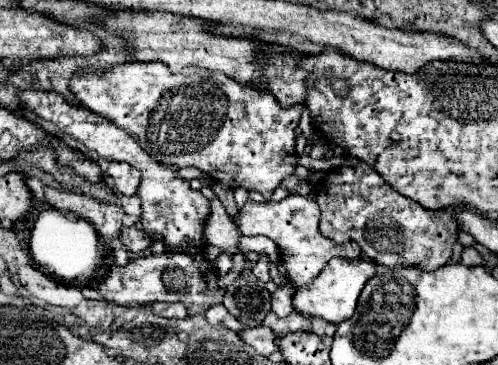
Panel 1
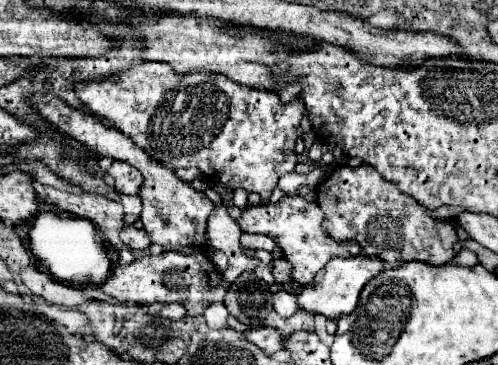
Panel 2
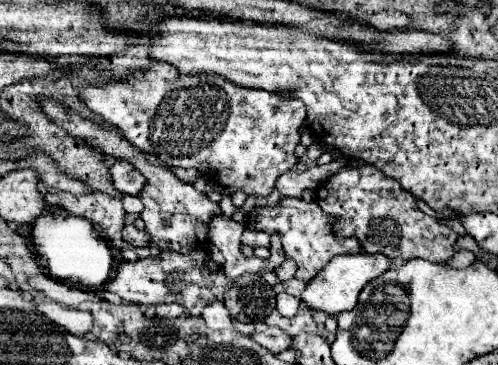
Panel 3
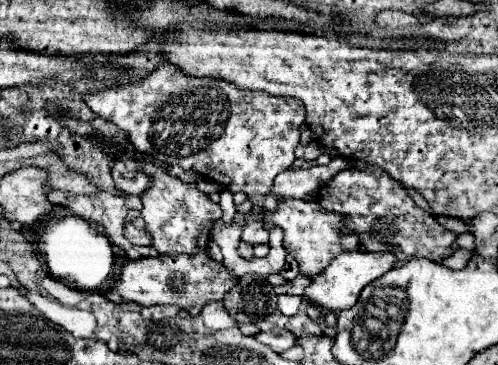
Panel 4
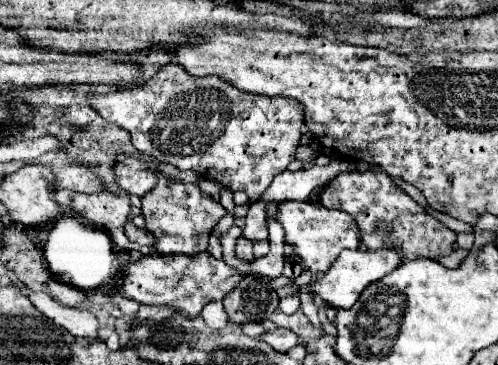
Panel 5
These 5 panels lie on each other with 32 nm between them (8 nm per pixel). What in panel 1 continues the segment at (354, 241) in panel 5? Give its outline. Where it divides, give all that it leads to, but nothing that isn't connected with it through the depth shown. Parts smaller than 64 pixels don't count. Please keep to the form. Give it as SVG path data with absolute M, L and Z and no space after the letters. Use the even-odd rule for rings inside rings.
M290 194L280 202L246 202L240 208L240 214L234 218L234 222L238 224L240 232L246 236L252 234L262 234L272 238L278 248L280 248L280 260L286 264L288 268L288 276L296 286L304 286L310 284L320 270L328 264L330 258L340 256L340 258L358 258L360 256L360 246L358 244L344 244L344 246L336 246L332 240L328 240L326 236L322 236L318 222L320 220L320 208L314 200L308 200L304 196L298 194Z

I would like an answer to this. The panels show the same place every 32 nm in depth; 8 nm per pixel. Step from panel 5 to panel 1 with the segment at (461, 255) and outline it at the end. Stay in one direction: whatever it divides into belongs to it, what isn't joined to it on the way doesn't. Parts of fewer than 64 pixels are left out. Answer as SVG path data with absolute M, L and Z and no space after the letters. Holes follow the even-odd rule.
M464 248L462 250L462 256L460 256L460 264L464 264L464 266L480 266L482 264L482 258L480 258L480 254L476 250Z

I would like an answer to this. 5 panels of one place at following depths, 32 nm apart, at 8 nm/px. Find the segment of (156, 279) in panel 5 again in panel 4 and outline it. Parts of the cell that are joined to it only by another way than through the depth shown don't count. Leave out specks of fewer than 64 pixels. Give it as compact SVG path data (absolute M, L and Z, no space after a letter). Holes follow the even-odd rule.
M206 254L196 256L156 256L156 258L140 258L134 262L126 262L118 282L112 286L124 300L136 302L140 306L152 304L174 304L188 312L190 316L198 316L200 310L214 300L222 300L226 292L236 286L238 276L234 276L222 262L212 260Z

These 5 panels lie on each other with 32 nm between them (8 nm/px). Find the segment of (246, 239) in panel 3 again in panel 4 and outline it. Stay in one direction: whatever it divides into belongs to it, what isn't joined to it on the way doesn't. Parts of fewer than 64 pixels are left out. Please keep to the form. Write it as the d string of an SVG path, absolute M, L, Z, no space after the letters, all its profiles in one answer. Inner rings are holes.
M254 206L246 216L241 239L248 244L265 244L269 241L269 231L263 226L264 208Z

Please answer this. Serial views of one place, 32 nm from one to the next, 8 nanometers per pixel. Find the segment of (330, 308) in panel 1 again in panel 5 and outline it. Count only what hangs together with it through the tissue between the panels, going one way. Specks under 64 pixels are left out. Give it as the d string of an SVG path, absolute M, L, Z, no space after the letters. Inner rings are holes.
M382 248L376 252L372 252L372 250L344 250L336 258L332 268L324 274L324 278L318 284L314 284L312 292L318 294L326 304L330 304L334 308L350 308L358 300L358 296L364 288L368 288L372 282L380 280L382 276L386 276L400 264L402 264L402 252L396 248Z

